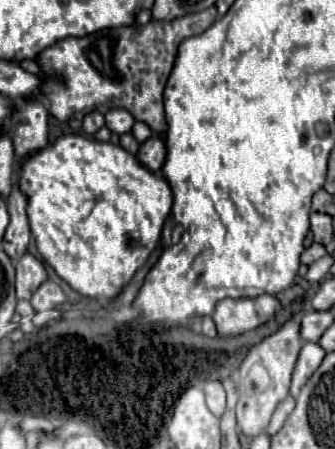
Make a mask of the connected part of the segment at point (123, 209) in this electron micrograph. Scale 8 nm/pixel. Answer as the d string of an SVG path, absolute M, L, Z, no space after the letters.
M82 135L60 137L54 145L48 145L44 151L38 151L36 155L32 155L32 159L26 159L22 163L22 167L18 171L18 177L20 177L20 189L22 189L22 193L28 195L28 207L26 207L26 211L28 211L32 235L36 237L38 253L58 273L58 277L62 277L82 297L90 297L90 299L108 299L108 301L112 301L112 299L116 299L120 295L120 291L132 281L132 275L146 263L146 259L154 251L154 245L160 240L158 239L160 235L154 233L154 225L164 225L166 215L172 209L172 189L170 189L170 185L168 185L168 181L164 177L154 175L150 169L146 169L126 149L116 147L112 143L100 143L100 141L94 141L94 139L86 139Z

